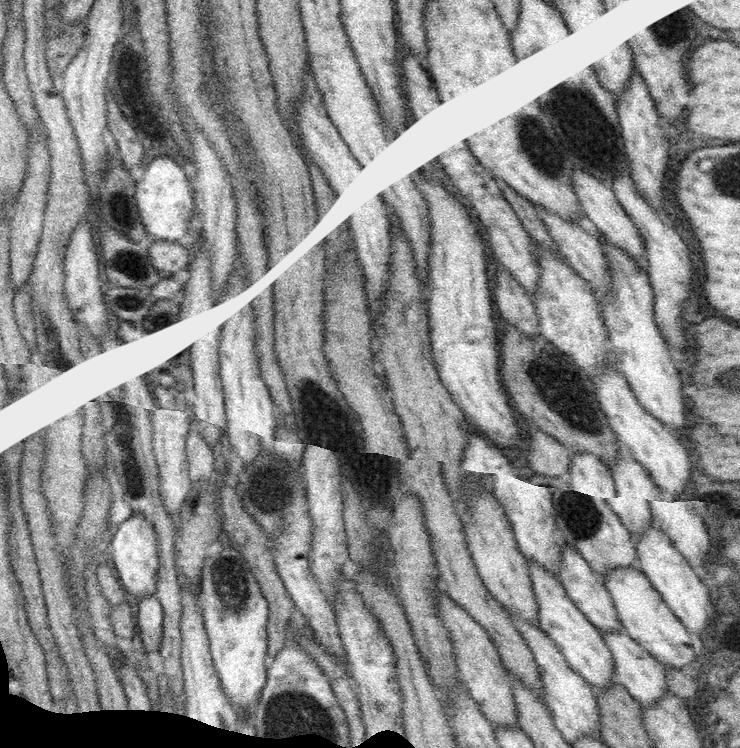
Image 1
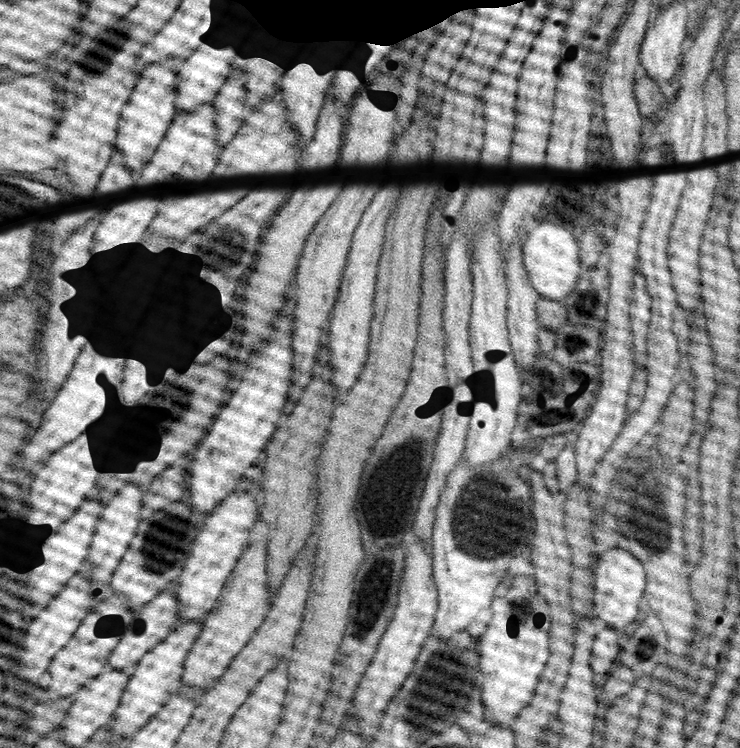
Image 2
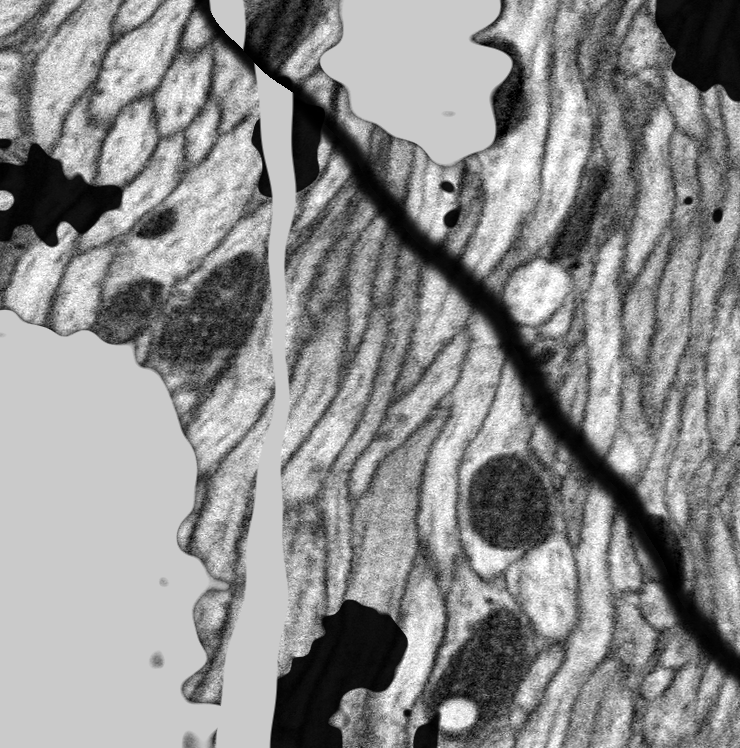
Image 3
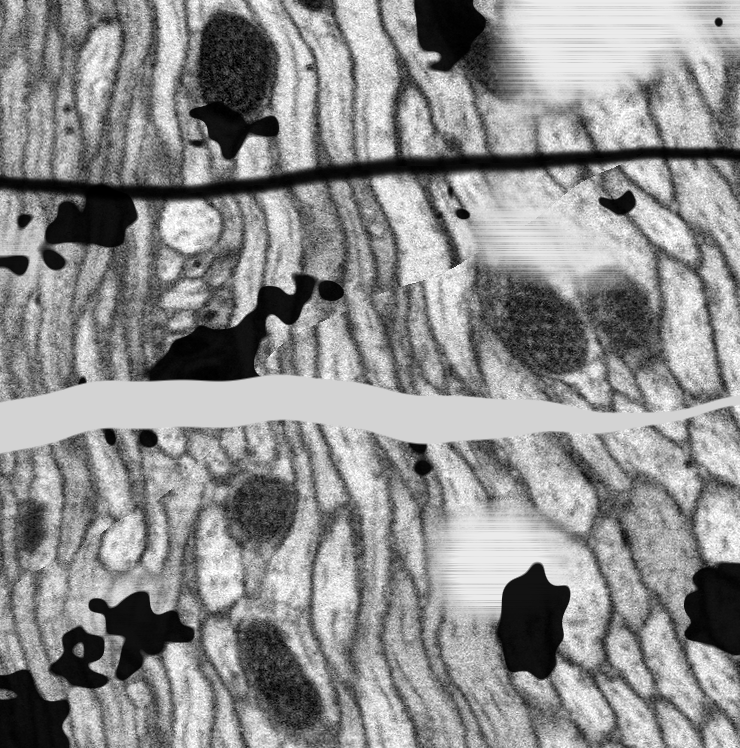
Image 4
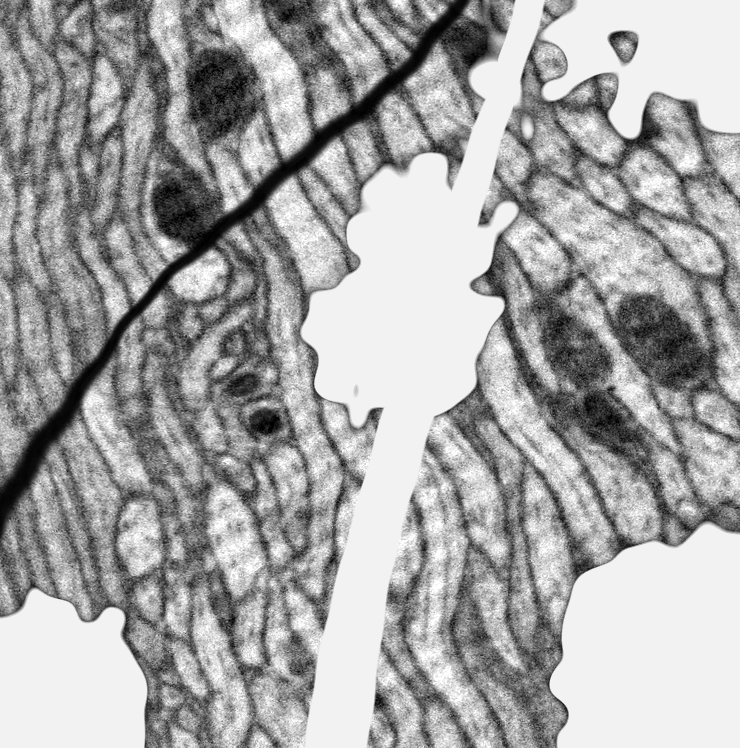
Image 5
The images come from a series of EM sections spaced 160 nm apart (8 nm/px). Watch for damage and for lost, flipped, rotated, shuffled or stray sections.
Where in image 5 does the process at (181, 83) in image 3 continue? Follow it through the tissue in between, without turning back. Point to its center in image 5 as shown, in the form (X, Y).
(593, 134)

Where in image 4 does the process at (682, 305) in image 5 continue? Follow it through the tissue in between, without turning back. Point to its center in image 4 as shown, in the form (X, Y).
(617, 270)

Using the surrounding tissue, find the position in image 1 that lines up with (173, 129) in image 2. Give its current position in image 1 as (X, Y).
(590, 81)

